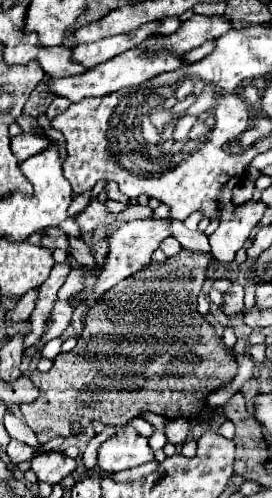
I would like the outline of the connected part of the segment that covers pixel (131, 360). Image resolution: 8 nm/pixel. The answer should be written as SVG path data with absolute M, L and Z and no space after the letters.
M182 250L168 260L170 262L162 264L150 262L148 268L140 270L140 274L134 274L108 290L108 294L104 294L86 314L78 344L70 352L58 354L50 372L34 370L30 374L30 380L40 388L40 396L32 404L20 404L20 410L26 426L36 432L42 444L48 440L48 430L54 436L68 436L72 422L78 422L82 428L86 428L88 422L122 426L142 410L150 410L164 418L190 418L206 406L206 396L210 392L226 386L236 376L238 360L230 354L214 326L196 310L196 298L206 278L210 256Z

